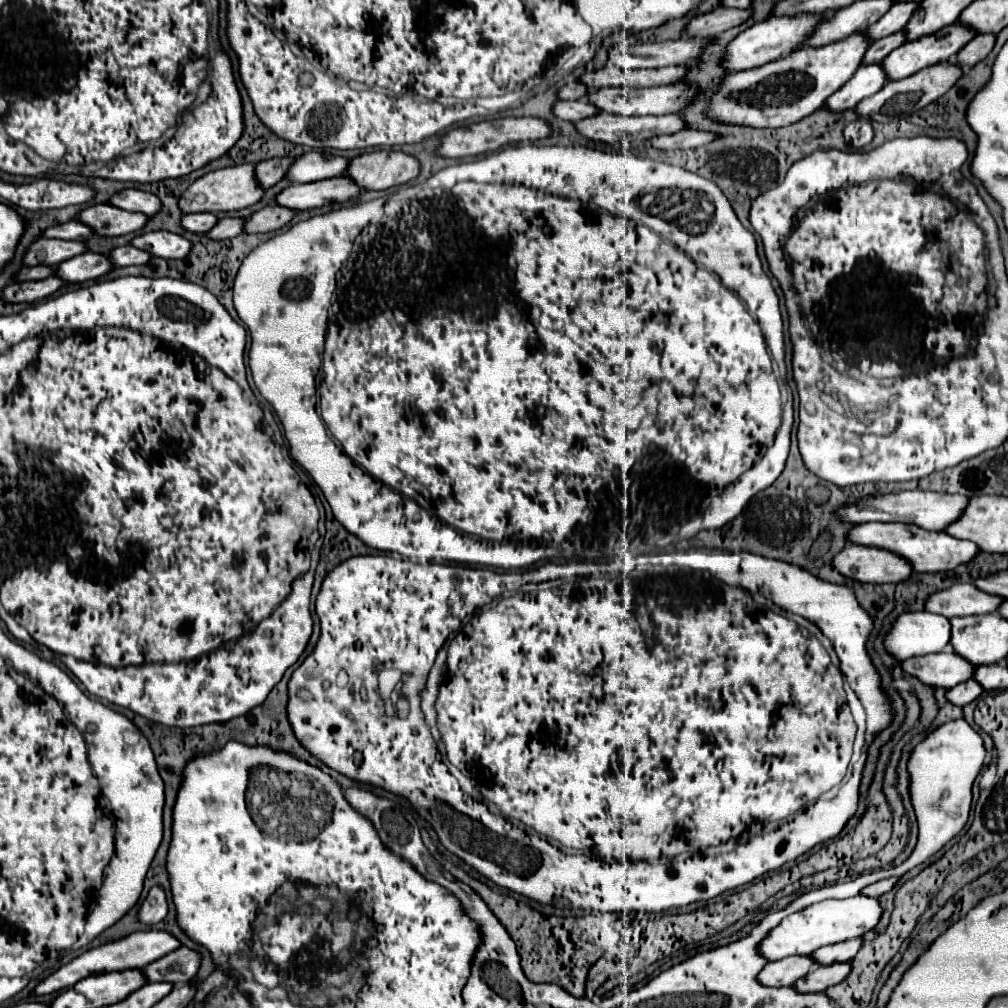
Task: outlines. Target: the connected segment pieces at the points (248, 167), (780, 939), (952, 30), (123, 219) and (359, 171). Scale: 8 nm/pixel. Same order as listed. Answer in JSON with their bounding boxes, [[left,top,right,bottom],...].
[[179,164,265,214],[761,896,883,960],[885,22,977,80],[77,204,149,236],[347,150,421,190]]

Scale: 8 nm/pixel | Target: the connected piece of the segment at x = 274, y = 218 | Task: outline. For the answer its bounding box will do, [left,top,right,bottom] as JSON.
[245,206,297,232]

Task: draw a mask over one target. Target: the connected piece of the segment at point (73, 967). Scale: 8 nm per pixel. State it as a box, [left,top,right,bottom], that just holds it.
[35,930,181,994]

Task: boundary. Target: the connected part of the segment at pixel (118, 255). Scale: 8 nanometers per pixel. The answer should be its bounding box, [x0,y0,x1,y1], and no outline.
[109,246,153,266]

